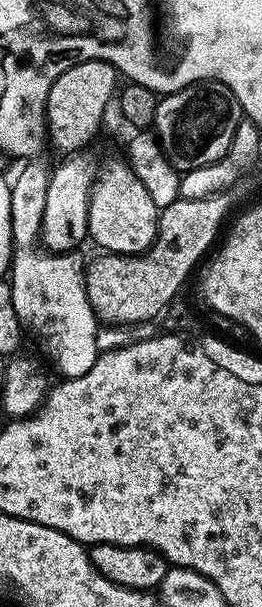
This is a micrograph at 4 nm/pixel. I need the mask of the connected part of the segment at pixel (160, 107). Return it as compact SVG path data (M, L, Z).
M206 81L158 98L152 130L171 166L184 173L219 161L219 157L227 153L242 118L241 106L231 89L222 83Z

